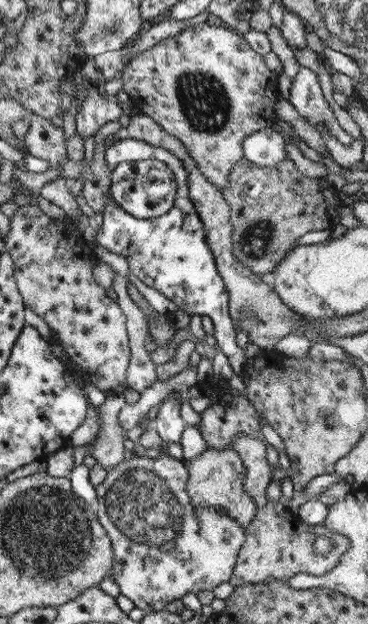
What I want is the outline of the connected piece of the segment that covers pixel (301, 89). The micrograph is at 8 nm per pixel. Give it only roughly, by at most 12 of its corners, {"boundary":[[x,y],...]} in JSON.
{"boundary":[[301,66],[287,100],[342,145],[352,136],[324,99],[317,72]]}

